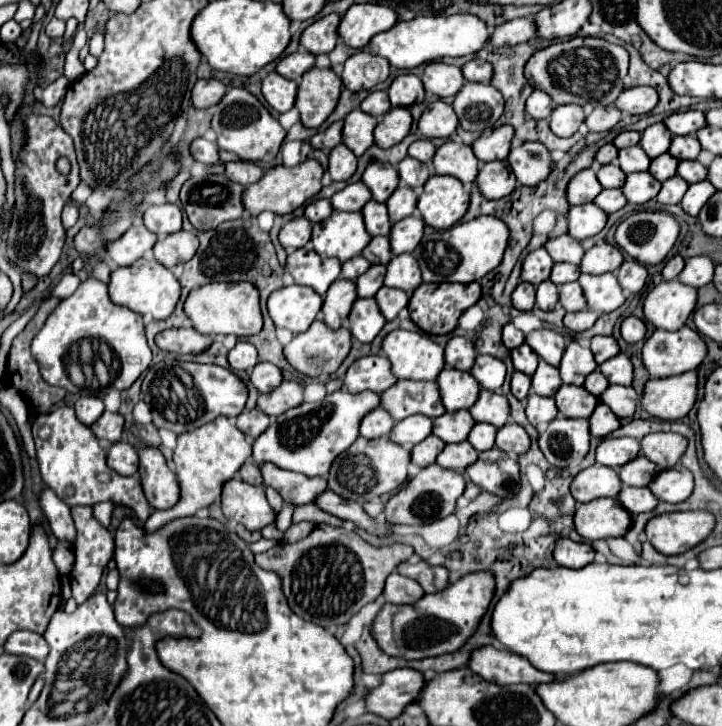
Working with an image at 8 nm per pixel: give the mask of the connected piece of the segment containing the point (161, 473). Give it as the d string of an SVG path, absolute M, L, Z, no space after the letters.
M155 447L139 451L139 475L145 497L153 509L171 509L179 501L179 483Z

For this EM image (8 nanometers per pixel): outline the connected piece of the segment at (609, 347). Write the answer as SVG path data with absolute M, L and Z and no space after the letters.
M597 335L597 337L591 339L591 351L595 355L597 365L601 365L603 361L621 353L621 349L617 345L617 339L615 337L605 337L605 335Z

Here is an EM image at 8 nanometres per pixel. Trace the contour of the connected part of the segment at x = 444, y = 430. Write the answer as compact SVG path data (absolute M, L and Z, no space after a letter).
M469 411L445 413L433 421L433 435L443 439L445 443L463 443L469 437L469 431L475 425L475 419Z

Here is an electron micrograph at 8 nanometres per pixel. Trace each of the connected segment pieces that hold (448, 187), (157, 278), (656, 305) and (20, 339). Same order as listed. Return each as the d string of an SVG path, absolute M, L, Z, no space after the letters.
M433 175L423 187L417 209L425 223L433 229L449 229L459 223L469 207L469 193L465 193L459 179L449 175Z
M145 255L137 259L133 265L119 267L111 273L109 297L113 303L125 305L139 315L149 315L153 319L167 319L175 311L175 305L181 297L181 285L167 267L163 267L153 257Z
M679 279L663 281L653 291L649 291L649 295L645 297L645 319L651 321L659 329L677 331L687 323L687 319L693 315L695 307L697 307L697 289L683 285Z
M51 297L51 299L47 299L41 307L39 307L39 311L37 311L37 315L33 317L33 321L13 339L13 345L11 345L11 351L9 351L9 359L7 359L7 369L5 369L5 385L9 385L9 387L15 387L17 391L19 391L19 395L23 397L23 401L27 403L27 407L29 407L29 411L37 417L37 415L47 415L49 411L51 411L51 407L55 405L55 403L59 403L65 395L67 395L67 391L65 389L61 389L61 387L53 387L53 385L49 385L49 383L45 383L43 381L43 377L41 377L41 373L39 373L39 365L35 363L35 359L31 357L31 351L29 351L29 345L31 345L31 341L33 341L33 337L39 333L39 329L45 325L45 321L47 321L47 317L51 315L51 311L59 305L59 297Z

